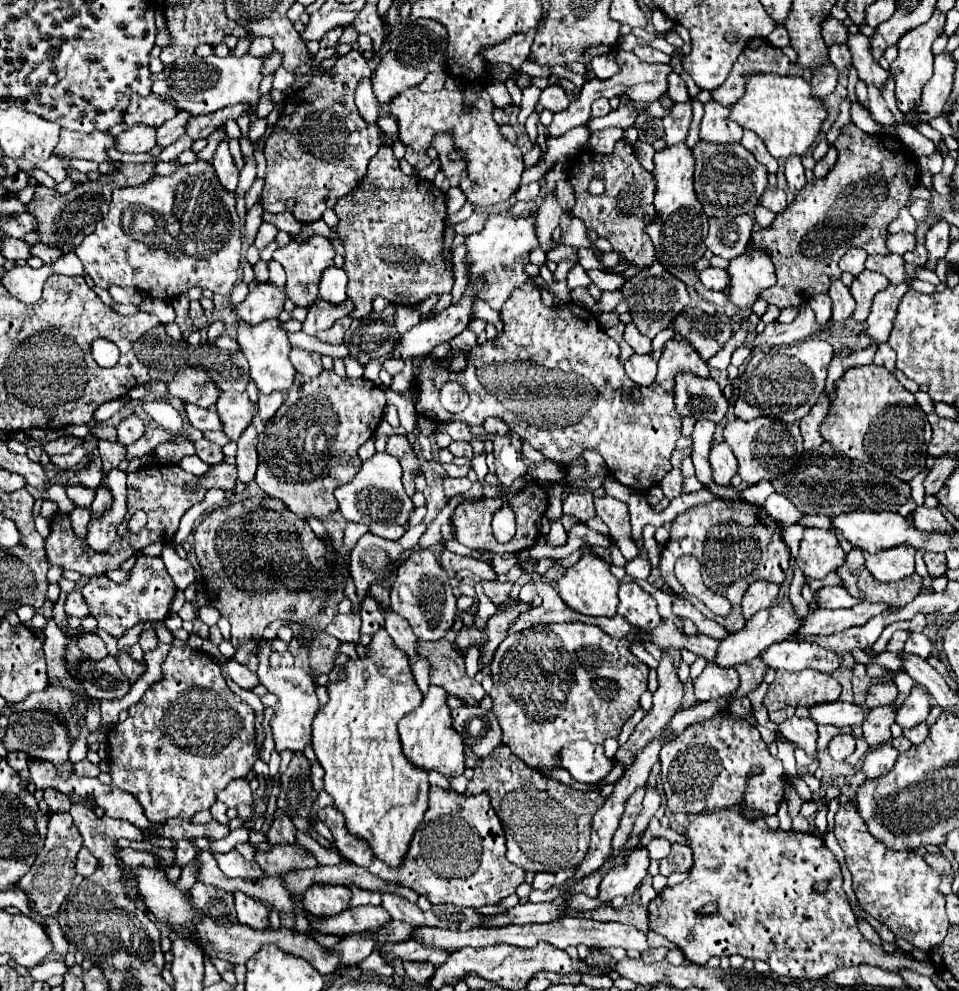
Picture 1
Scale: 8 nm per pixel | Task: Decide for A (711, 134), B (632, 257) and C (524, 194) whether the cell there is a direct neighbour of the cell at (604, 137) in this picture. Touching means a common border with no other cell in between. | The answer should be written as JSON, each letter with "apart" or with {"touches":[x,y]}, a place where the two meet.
{"A":"apart","B":{"touches":[604,153]},"C":"apart"}

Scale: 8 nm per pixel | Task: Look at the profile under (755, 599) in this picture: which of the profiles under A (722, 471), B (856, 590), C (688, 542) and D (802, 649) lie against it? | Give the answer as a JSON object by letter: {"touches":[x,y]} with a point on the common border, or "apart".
{"A":"apart","B":"apart","C":{"touches":[748,587]},"D":"apart"}

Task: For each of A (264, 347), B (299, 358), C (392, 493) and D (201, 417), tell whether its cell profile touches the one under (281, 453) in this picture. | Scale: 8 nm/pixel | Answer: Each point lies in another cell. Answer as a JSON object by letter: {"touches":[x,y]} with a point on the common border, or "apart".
{"A":{"touches":[293,384]},"B":{"touches":[310,376]},"C":{"touches":[345,484]},"D":"apart"}

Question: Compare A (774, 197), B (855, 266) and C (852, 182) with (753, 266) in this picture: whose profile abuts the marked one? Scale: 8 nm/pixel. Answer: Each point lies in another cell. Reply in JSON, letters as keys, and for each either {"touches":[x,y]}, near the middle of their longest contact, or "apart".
{"A":"apart","B":"apart","C":{"touches":[772,266]}}

